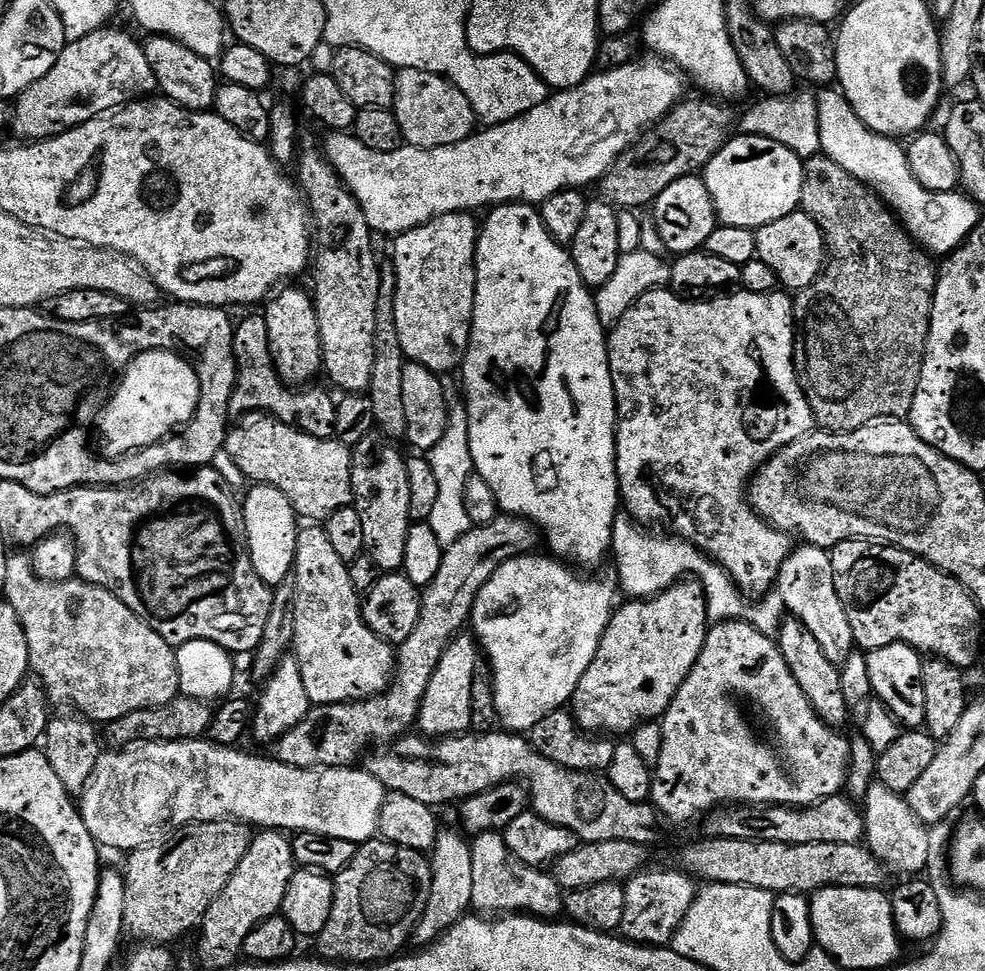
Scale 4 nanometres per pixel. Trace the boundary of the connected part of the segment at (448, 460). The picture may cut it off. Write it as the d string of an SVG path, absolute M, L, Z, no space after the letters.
M452 378L445 379L444 389L448 403L446 435L442 438L442 442L438 442L438 446L434 446L426 453L430 467L433 468L438 481L438 503L434 506L426 523L430 526L430 530L434 530L438 542L445 549L454 542L458 542L458 538L462 538L462 534L466 534L474 527L474 521L470 518L470 514L466 514L466 482L470 482L474 469L470 454L470 418L468 417L467 403L457 381L455 384Z

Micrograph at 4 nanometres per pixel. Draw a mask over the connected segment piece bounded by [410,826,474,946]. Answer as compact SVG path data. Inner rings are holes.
M441 827L436 845L430 853L432 865L432 881L430 882L430 898L426 902L426 910L416 923L410 940L416 946L427 946L448 933L465 916L469 915L474 898L474 858L472 857L472 840L459 827Z

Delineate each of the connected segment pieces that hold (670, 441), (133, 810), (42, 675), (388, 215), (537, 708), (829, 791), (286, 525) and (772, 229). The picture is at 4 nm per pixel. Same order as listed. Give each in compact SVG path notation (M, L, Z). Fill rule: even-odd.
M667 287L655 288L652 292L642 294L642 298L638 298L638 302L634 302L634 306L626 310L626 314L622 314L620 321L611 325L607 333L608 365L614 382L617 406L616 476L620 479L623 511L641 526L661 524L665 533L694 545L698 551L721 564L736 583L736 587L748 598L767 597L777 587L782 566L788 555L794 551L794 540L789 533L779 532L752 510L747 497L749 483L771 456L775 456L798 438L807 436L814 428L812 408L804 397L800 379L796 377L794 304L783 294L785 295L780 290L766 294L737 290L727 296L719 296L717 300L683 300Z
M201 738L150 740L105 751L98 758L94 774L90 774L88 785L78 800L86 830L90 830L97 845L105 849L121 848L124 854L162 842L187 824L215 820L242 820L260 830L283 830L288 834L313 832L326 838L342 838L357 846L379 833L386 789L363 767L295 768L275 758L267 760L264 756L251 756L240 750L236 746L227 748L216 744L211 738Z
M12 554L9 555L8 561L6 562L6 586L2 589L2 596L7 604L14 606L14 610L22 622L22 630L26 634L28 662L31 671L40 683L44 685L44 691L48 693L49 701L53 705L72 703L76 707L73 709L79 715L95 722L97 725L106 726L118 718L126 718L126 714L134 714L134 710L146 710L147 708L161 708L162 706L166 706L170 702L174 702L177 696L181 695L176 648L168 644L166 638L162 638L162 634L158 634L158 630L150 627L138 613L130 610L130 606L126 606L126 602L119 600L110 590L106 590L102 586L88 584L85 580L79 578L51 584L50 581L42 579L34 571L31 555Z
M656 58L650 59L652 60L637 59L626 66L618 66L618 70L610 70L609 72L597 71L589 76L587 80L583 80L578 86L553 91L547 100L543 100L541 104L534 106L534 110L530 110L510 122L481 127L462 142L454 142L454 146L438 146L437 148L410 148L405 146L393 152L379 152L378 150L370 150L370 146L366 146L355 134L333 132L327 137L329 140L322 144L322 150L329 162L331 162L333 170L343 178L348 189L354 194L356 201L362 206L362 210L366 214L366 222L372 227L373 233L380 234L380 232L385 232L389 238L395 238L401 232L409 232L434 218L445 216L451 212L471 213L476 210L472 208L488 210L497 204L511 204L513 202L539 206L546 198L550 198L550 194L564 192L567 188L584 190L587 189L587 184L593 183L592 185L595 185L603 180L605 174L616 165L622 153L627 152L637 140L643 137L645 132L659 124L677 104L685 99L685 77L675 67L669 66Z
M548 554L540 555L503 564L490 582L482 586L470 621L471 631L495 676L499 723L507 731L517 734L531 733L532 728L546 718L546 714L561 711L571 701L578 682L586 674L590 662L594 662L618 597L618 588L613 581L611 584L608 580L587 580L571 572L576 570L567 563Z
M745 619L716 622L709 627L702 654L698 654L698 662L694 662L694 670L690 670L686 682L682 682L674 702L662 717L662 723L664 725L662 754L654 765L650 803L663 819L665 816L672 824L688 824L691 820L696 819L699 821L705 814L711 814L717 808L725 806L811 808L813 804L822 802L831 796L839 796L845 791L848 782L849 741L843 740L837 729L832 728L826 722L822 722L822 718L818 718L818 714L810 706L806 694L802 694L802 686L798 686L794 674L790 674L790 666L786 666L786 658L782 658L775 639L762 634Z
M256 484L249 488L252 489L249 490L248 497L243 497L242 500L242 511L250 562L262 582L275 586L293 575L296 566L298 517L282 490L272 488L269 484Z
M802 210L791 212L786 214L786 218L778 218L778 222L770 222L766 226L755 229L755 234L756 259L766 262L766 266L774 270L777 281L785 289L799 290L810 286L824 271L826 267L824 235L818 222L810 218L810 214Z

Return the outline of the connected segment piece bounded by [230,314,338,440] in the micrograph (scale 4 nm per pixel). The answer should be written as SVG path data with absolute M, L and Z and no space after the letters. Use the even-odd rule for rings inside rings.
M263 315L248 316L235 325L234 354L238 366L238 382L234 398L230 398L230 414L233 418L243 418L253 414L277 416L286 426L294 426L314 438L331 440L338 426L337 397L323 392L317 386L307 390L297 390L285 384L272 365L272 355L268 345L268 331Z

